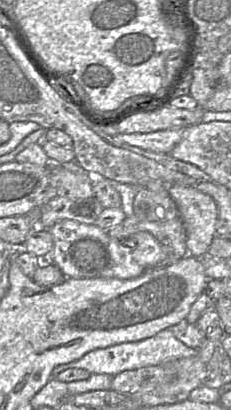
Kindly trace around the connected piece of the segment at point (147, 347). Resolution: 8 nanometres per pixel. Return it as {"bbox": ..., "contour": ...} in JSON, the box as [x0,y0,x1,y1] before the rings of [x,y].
{"bbox":[51,321,198,378],"contour":[[[186,321],[180,322],[177,325],[166,328],[154,336],[141,341],[121,343],[90,351],[76,361],[56,366],[51,376],[55,378],[59,373],[67,369],[84,369],[91,374],[115,376],[123,371],[136,370],[147,366],[157,366],[175,359],[193,357],[197,355],[198,349],[187,347],[175,337],[176,332],[186,325]]]}

